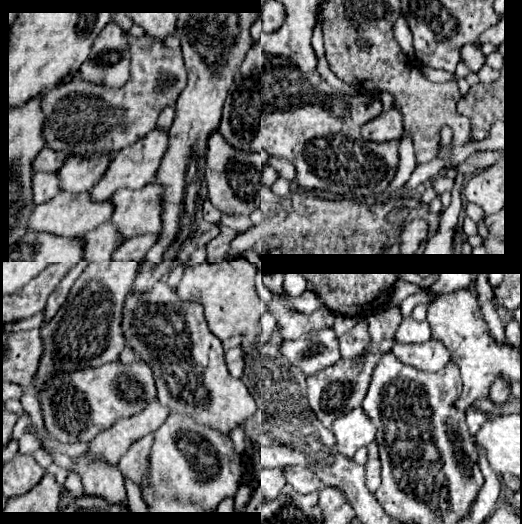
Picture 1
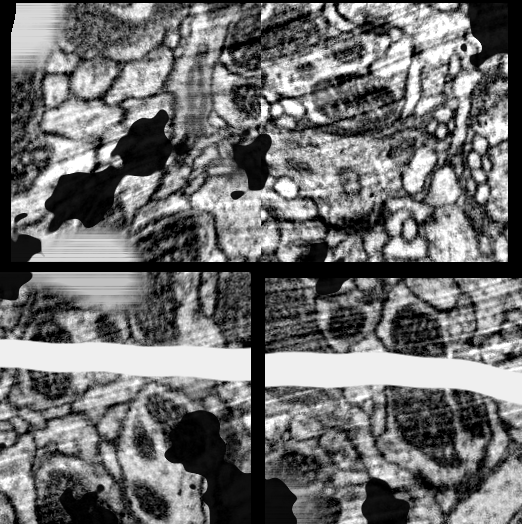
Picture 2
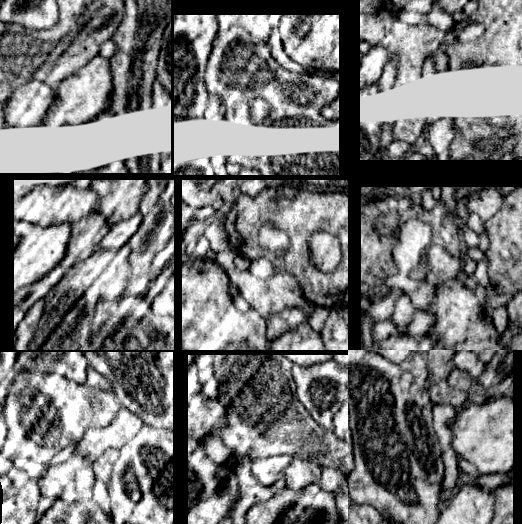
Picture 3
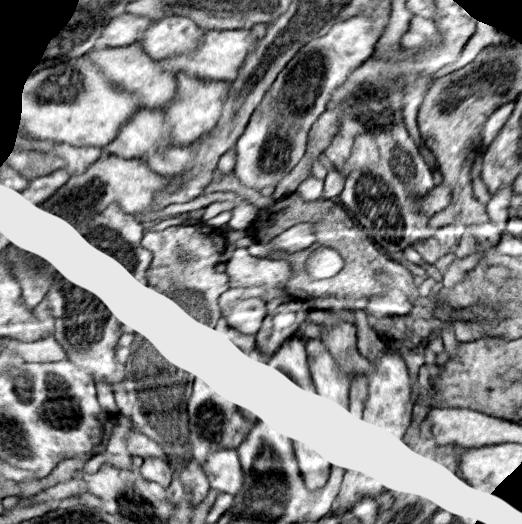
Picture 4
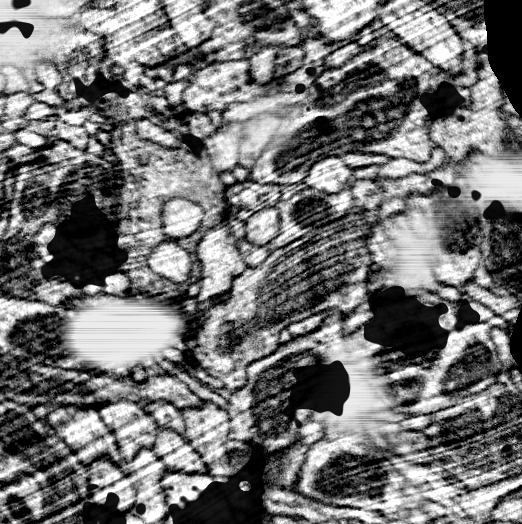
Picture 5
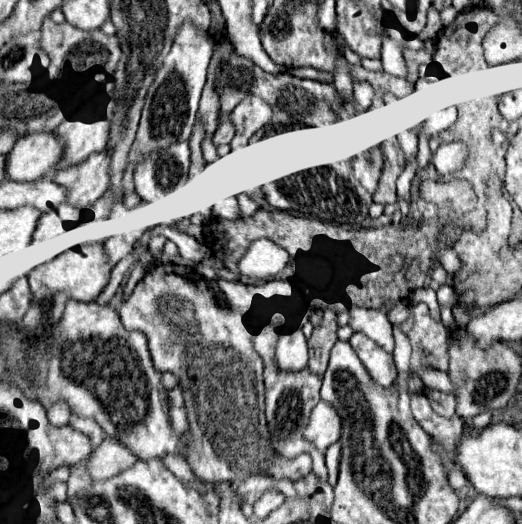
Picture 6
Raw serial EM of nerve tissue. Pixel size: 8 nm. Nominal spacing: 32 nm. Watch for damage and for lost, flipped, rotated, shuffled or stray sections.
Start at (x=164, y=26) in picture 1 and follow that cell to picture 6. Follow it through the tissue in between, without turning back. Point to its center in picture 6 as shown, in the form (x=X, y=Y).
(x=90, y=11)

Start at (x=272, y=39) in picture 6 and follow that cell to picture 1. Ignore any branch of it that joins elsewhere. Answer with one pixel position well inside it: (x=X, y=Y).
(x=358, y=25)

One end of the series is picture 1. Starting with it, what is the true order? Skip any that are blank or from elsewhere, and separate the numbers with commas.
1, 2, 3, 4, 5, 6

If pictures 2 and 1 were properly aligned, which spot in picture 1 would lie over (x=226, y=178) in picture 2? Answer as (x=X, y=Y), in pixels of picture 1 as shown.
(x=209, y=263)

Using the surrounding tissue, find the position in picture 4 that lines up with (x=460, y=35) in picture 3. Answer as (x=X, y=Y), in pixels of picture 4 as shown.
(x=503, y=242)

